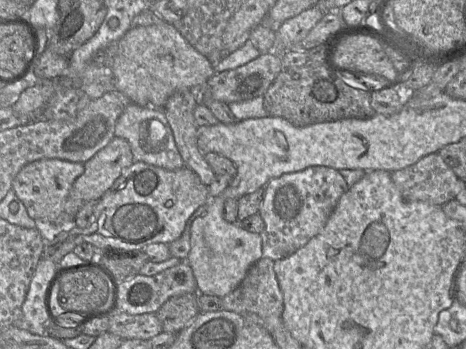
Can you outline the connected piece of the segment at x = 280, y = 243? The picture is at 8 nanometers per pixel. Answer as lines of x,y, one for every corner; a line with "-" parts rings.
311,166
271,179
264,187
264,198
259,209
265,223
260,233
262,257
276,261
306,245
323,230
339,199
348,189
340,172
327,166

